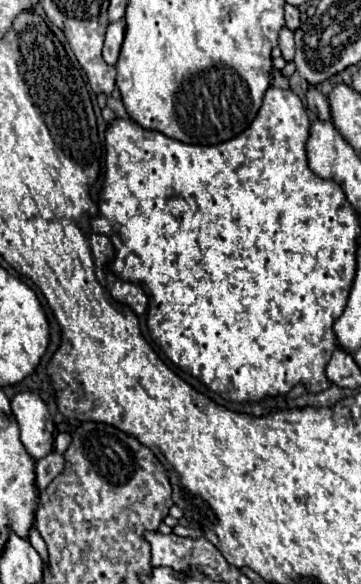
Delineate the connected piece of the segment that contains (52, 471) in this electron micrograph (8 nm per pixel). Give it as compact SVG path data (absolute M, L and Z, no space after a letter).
M50 452L42 460L36 462L36 488L46 490L48 484L62 472L64 468L64 458L58 452Z

